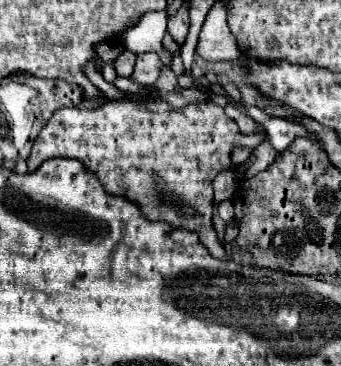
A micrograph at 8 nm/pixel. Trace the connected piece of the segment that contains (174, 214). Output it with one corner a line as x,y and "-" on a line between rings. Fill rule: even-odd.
151,96
151,100
143,102
105,102
97,108
61,108
57,110
51,120
43,126
37,140
33,142
31,154
27,158
29,170
35,170
43,160
63,156
63,158
75,158
79,160
91,174
95,174
103,188
109,194
123,196
129,202
135,202
141,206
141,212
149,220
165,220
171,226
195,230
201,236
201,244
207,246
207,250
221,260
227,260
225,250
221,242
217,240
217,234
211,224
211,210
213,210
213,178
229,168
229,154
235,146
249,146
255,148
259,142
263,142
263,134
249,134
243,136
229,116
225,116
223,108
213,102
199,102
185,106
181,110
165,108
165,104
159,104
159,98

